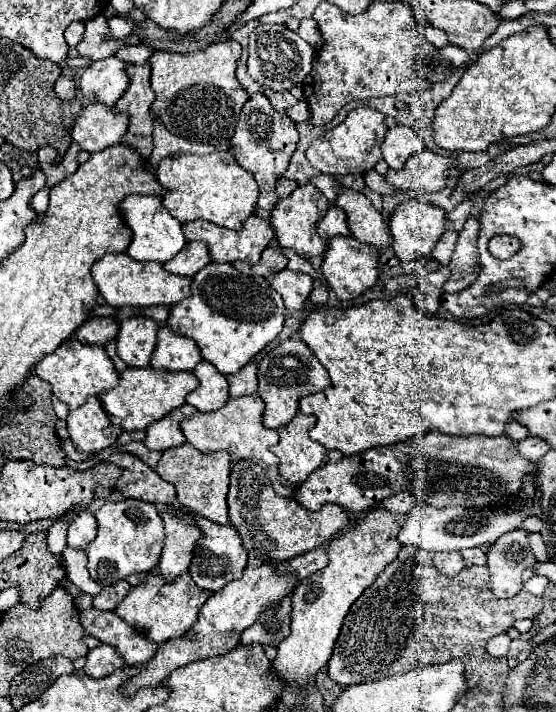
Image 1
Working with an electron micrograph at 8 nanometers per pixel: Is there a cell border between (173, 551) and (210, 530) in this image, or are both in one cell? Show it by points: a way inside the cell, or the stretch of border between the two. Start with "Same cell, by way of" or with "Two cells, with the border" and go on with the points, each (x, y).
Two cells, with the border (164, 507), (171, 512), (183, 511), (187, 513), (196, 523), (197, 529), (201, 530), (201, 538), (193, 547), (188, 571)

